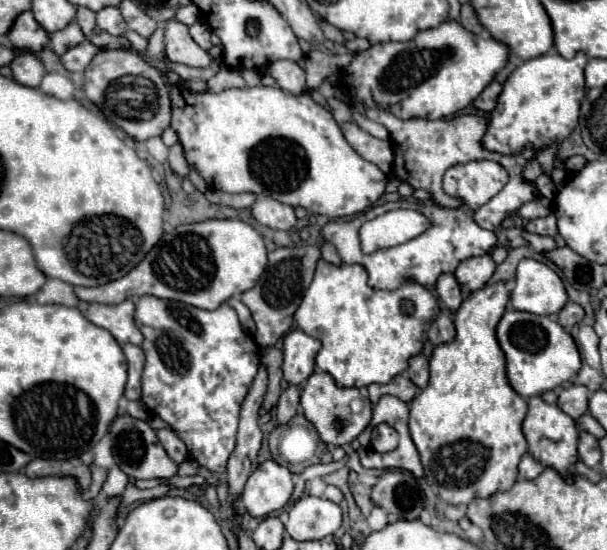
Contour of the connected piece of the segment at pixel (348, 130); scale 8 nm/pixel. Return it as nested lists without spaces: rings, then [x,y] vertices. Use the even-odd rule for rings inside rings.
[[[343,122],[341,132],[343,132],[345,140],[349,142],[349,146],[361,158],[365,158],[365,160],[373,162],[375,166],[379,166],[385,174],[391,174],[391,170],[393,170],[393,144],[389,140],[373,138],[371,134],[363,132],[353,122]]]

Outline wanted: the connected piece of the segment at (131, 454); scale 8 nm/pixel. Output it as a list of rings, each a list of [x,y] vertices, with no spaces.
[[[119,414],[111,426],[109,426],[109,436],[113,440],[113,458],[115,464],[131,478],[161,478],[169,480],[177,474],[177,464],[169,460],[165,448],[161,448],[161,442],[157,440],[153,428],[145,420],[137,420],[129,414]]]

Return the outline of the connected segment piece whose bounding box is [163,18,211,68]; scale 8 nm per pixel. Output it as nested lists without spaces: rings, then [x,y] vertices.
[[[179,20],[165,22],[165,44],[167,44],[167,58],[171,62],[181,62],[195,68],[205,68],[211,62],[209,52],[199,48],[195,40],[189,36],[189,26]]]

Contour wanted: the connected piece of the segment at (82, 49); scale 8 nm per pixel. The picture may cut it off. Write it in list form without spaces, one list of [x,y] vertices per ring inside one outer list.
[[[89,40],[81,42],[77,48],[71,48],[69,52],[65,52],[61,56],[61,62],[63,66],[69,70],[69,72],[83,72],[87,68],[87,64],[91,62],[91,58],[99,52],[97,46],[93,46]]]

